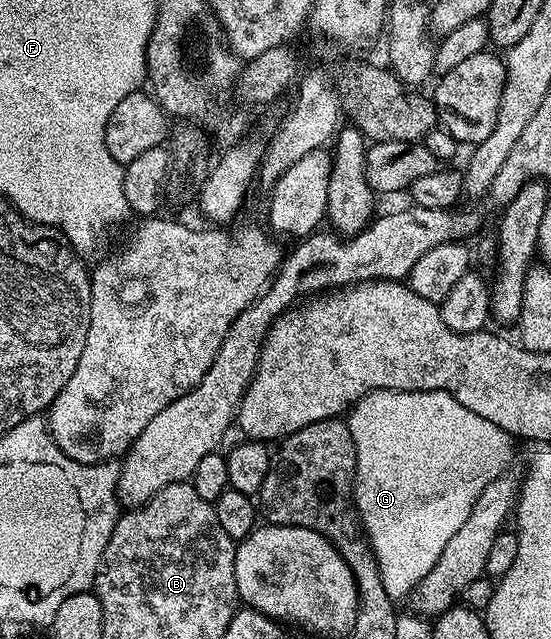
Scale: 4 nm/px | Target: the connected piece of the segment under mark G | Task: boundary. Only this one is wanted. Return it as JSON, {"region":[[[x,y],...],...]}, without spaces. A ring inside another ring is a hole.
{"region":[[[369,392],[353,405],[347,423],[357,447],[353,505],[377,559],[383,590],[396,597],[397,584],[415,586],[431,574],[431,566],[439,562],[439,554],[443,554],[447,542],[471,518],[479,494],[492,480],[506,475],[505,467],[513,460],[515,440],[495,426],[495,422],[487,422],[487,418],[479,418],[479,414],[467,410],[450,392]]]}

